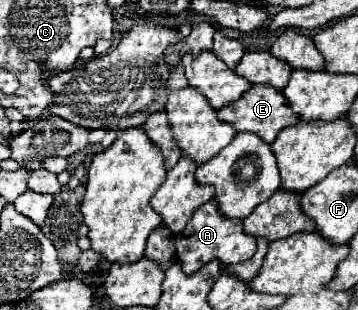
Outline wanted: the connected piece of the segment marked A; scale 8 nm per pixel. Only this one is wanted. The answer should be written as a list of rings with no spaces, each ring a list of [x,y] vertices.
[[[210,199],[208,203],[204,203],[192,215],[192,219],[184,227],[184,231],[180,235],[176,235],[174,239],[176,239],[178,261],[182,263],[184,273],[188,273],[188,275],[194,273],[194,271],[198,271],[204,263],[216,259],[216,257],[224,265],[232,265],[232,263],[248,261],[256,253],[256,237],[244,233],[244,221],[240,221],[240,219],[228,219],[228,217],[220,215],[220,207],[216,205],[216,199]]]

